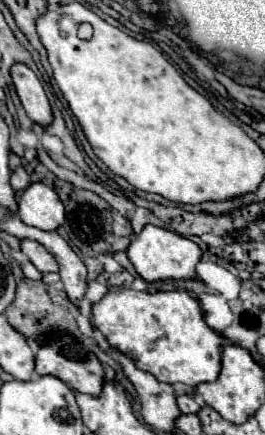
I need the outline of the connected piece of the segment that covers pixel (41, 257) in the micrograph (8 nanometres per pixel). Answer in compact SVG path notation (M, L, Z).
M23 240L21 250L41 272L59 270L59 264L55 264L55 256L51 256L51 252L47 252L47 248L43 248L43 244L39 244L35 240Z

